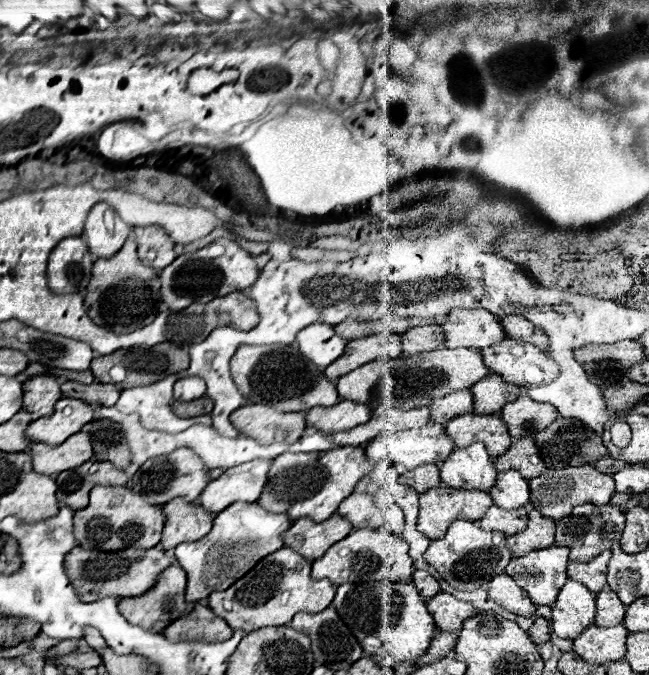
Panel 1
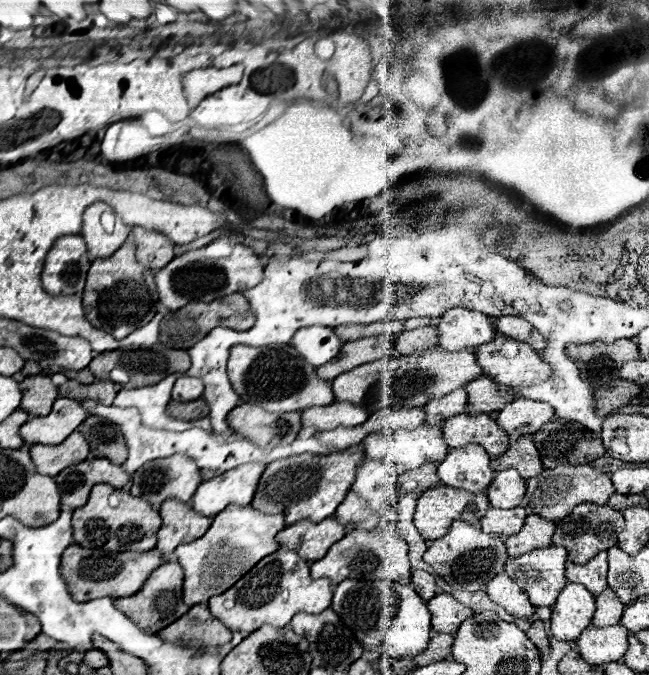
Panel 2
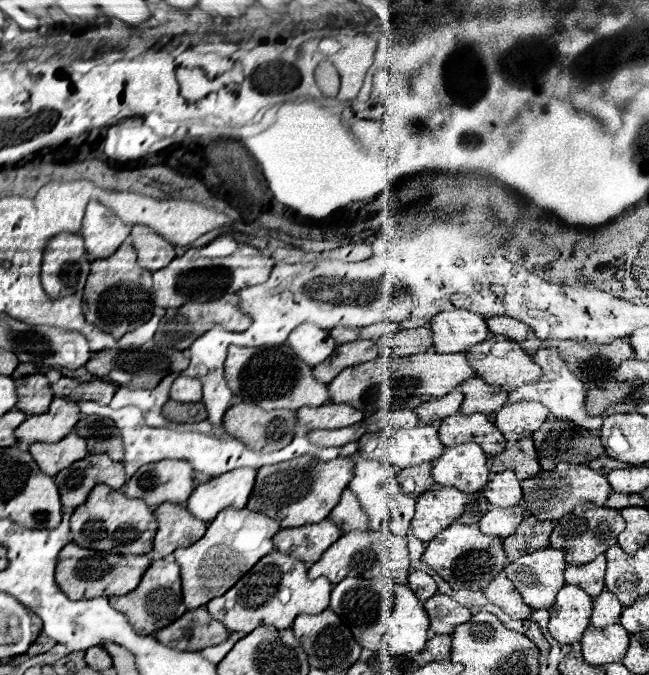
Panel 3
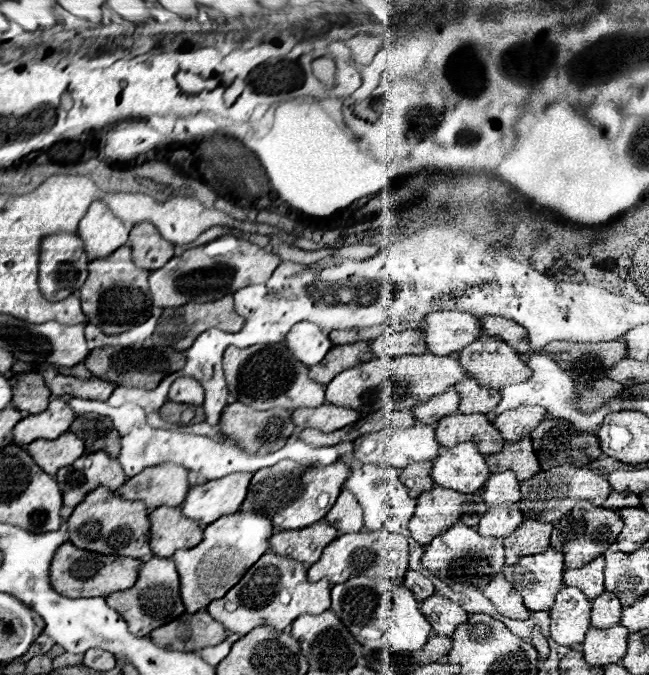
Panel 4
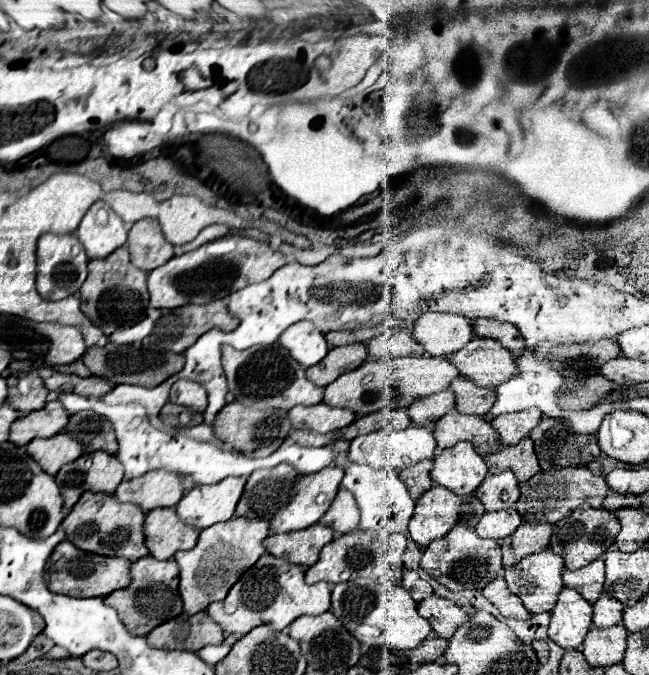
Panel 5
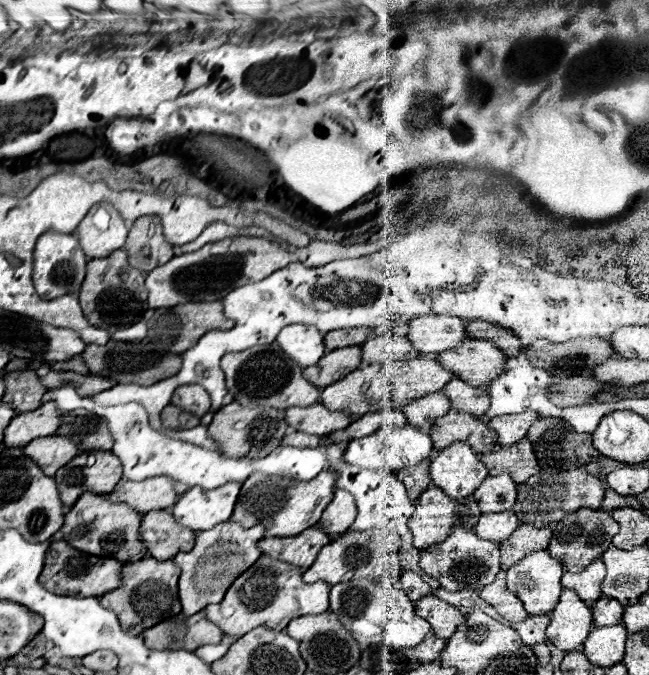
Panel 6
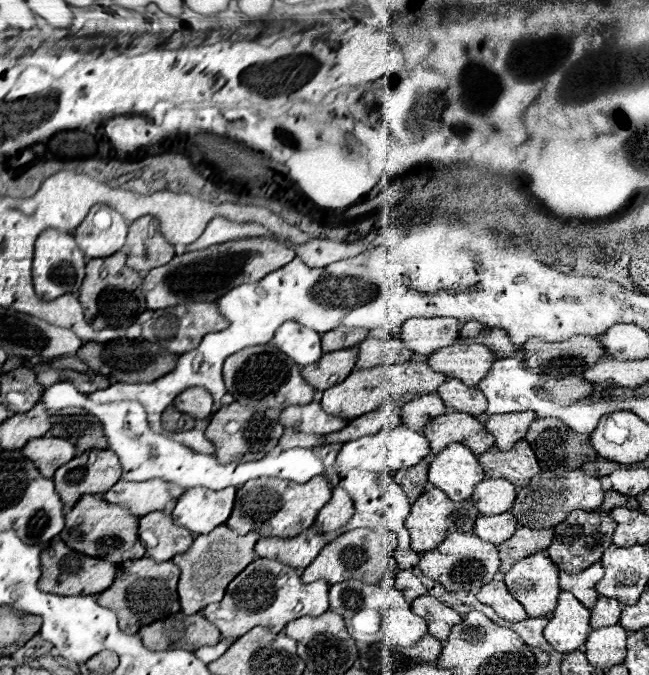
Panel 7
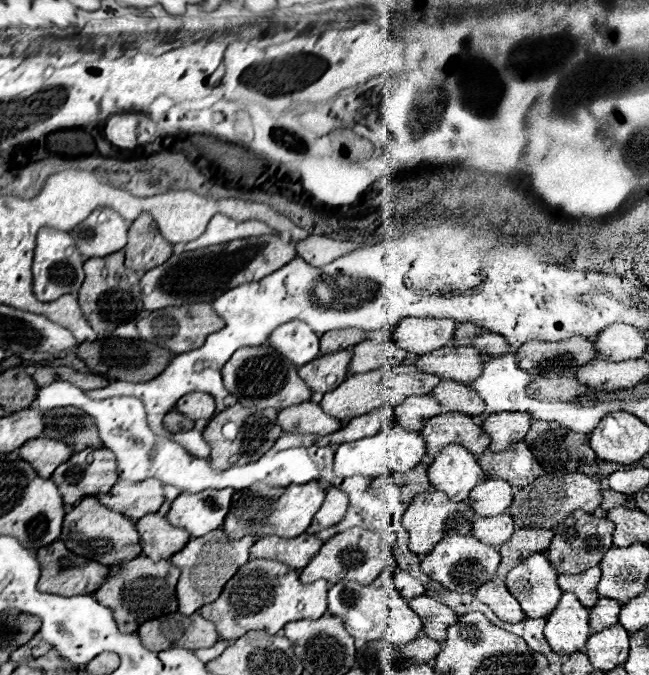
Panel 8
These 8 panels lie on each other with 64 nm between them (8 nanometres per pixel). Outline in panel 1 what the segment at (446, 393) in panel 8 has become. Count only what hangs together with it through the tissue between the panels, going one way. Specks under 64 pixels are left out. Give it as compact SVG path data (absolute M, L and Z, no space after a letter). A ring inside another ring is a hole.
M490 374L488 378L476 382L472 388L474 394L474 412L476 414L494 414L502 410L504 404L520 396L520 386L506 384L502 376Z

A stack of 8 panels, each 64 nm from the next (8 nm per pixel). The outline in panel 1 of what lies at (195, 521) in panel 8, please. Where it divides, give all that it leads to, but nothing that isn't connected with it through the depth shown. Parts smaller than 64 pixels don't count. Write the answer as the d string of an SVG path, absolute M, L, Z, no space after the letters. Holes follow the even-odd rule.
M252 460L234 468L228 468L220 478L212 480L202 496L198 498L198 504L206 510L220 512L228 508L232 502L256 502L266 486L268 470L272 466L272 460Z

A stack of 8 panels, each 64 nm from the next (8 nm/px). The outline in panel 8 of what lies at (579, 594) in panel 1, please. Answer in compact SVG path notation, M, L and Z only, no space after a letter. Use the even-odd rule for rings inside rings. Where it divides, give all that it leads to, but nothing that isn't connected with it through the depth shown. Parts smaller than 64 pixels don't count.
M564 592L556 610L548 616L544 636L560 656L580 650L590 634L588 608L584 608L572 592Z

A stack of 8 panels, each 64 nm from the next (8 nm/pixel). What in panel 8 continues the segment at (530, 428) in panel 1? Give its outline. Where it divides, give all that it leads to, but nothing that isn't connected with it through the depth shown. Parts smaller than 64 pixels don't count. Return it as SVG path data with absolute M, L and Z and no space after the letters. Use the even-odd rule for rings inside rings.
M502 412L486 418L484 432L490 436L490 450L508 450L508 446L522 440L530 428L530 414L526 412Z

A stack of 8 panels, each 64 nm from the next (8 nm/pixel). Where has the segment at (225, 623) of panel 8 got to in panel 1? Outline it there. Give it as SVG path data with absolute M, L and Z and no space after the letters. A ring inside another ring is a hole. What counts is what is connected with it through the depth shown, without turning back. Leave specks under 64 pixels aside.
M280 548L258 562L256 568L244 574L228 590L210 594L210 608L220 614L234 630L244 632L252 632L264 626L282 626L298 612L322 612L332 604L336 586L330 580L312 580L310 564L312 562L298 552Z

